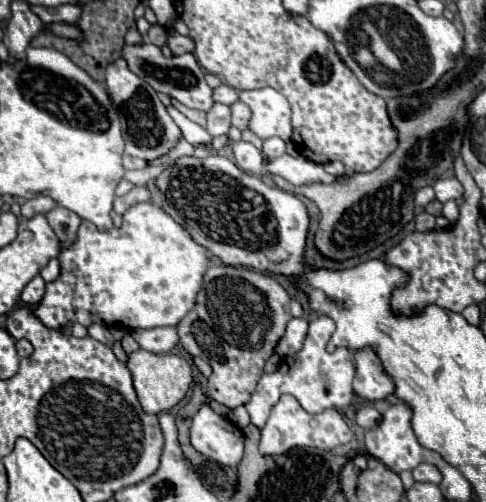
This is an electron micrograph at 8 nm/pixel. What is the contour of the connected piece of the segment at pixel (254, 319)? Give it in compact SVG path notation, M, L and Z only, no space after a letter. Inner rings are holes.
M227 265L207 269L195 307L181 319L181 323L177 325L177 333L187 353L191 353L193 357L205 359L213 367L213 375L209 377L209 383L207 383L207 393L215 401L219 401L229 409L235 409L239 405L245 405L251 399L253 389L257 387L257 381L263 375L265 361L271 357L273 347L283 337L285 325L291 319L289 301L291 299L287 291L271 275L251 271L245 267L227 267Z

